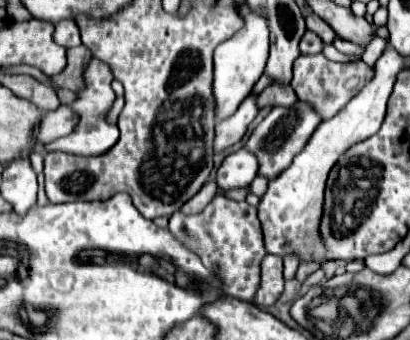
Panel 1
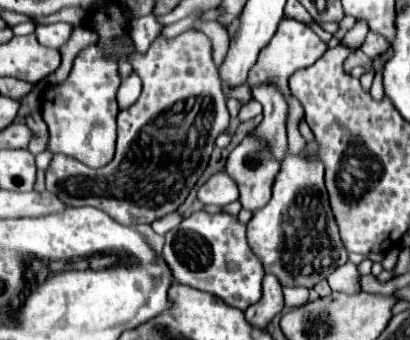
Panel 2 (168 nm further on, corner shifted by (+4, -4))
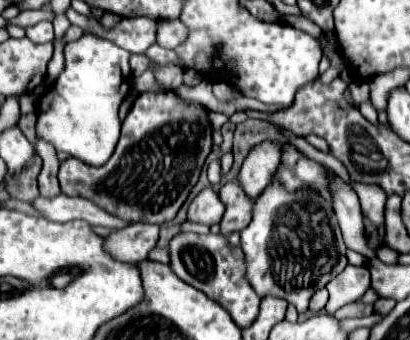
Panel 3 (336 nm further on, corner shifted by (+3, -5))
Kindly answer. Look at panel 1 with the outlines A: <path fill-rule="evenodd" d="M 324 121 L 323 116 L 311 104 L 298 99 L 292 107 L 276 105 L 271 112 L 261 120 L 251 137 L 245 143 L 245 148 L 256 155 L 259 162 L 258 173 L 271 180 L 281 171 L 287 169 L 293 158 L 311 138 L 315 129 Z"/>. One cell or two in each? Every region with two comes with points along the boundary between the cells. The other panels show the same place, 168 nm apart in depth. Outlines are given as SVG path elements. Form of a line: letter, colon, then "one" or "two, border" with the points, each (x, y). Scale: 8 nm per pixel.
A: one

